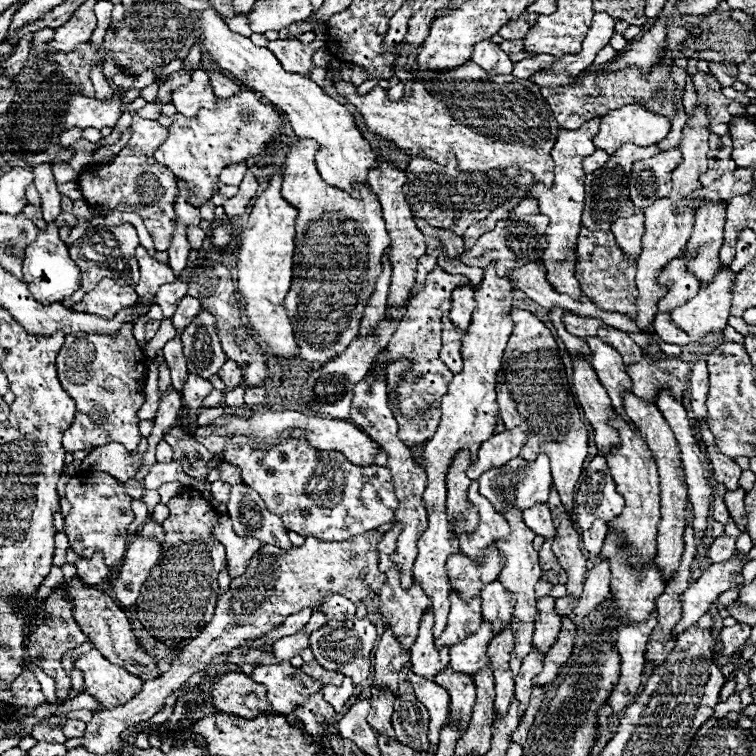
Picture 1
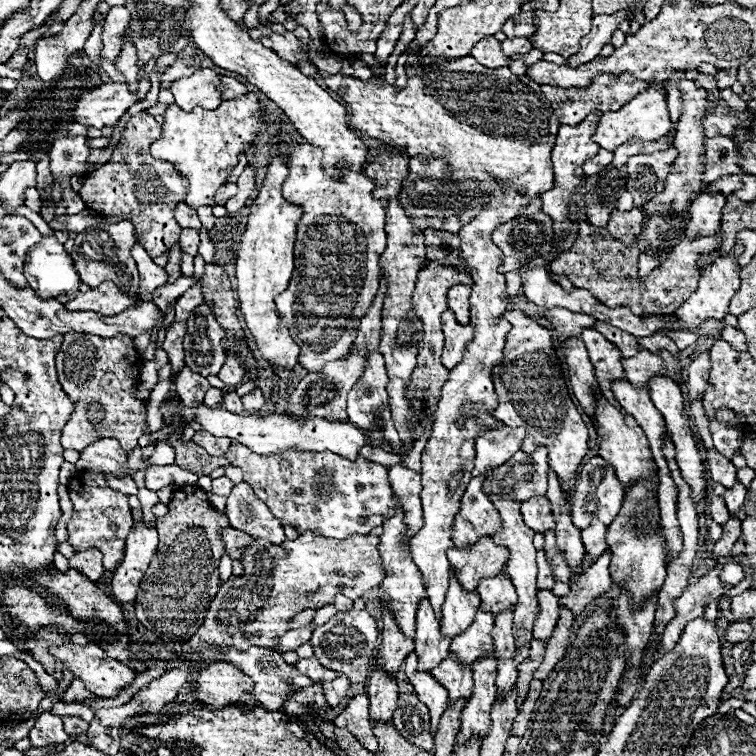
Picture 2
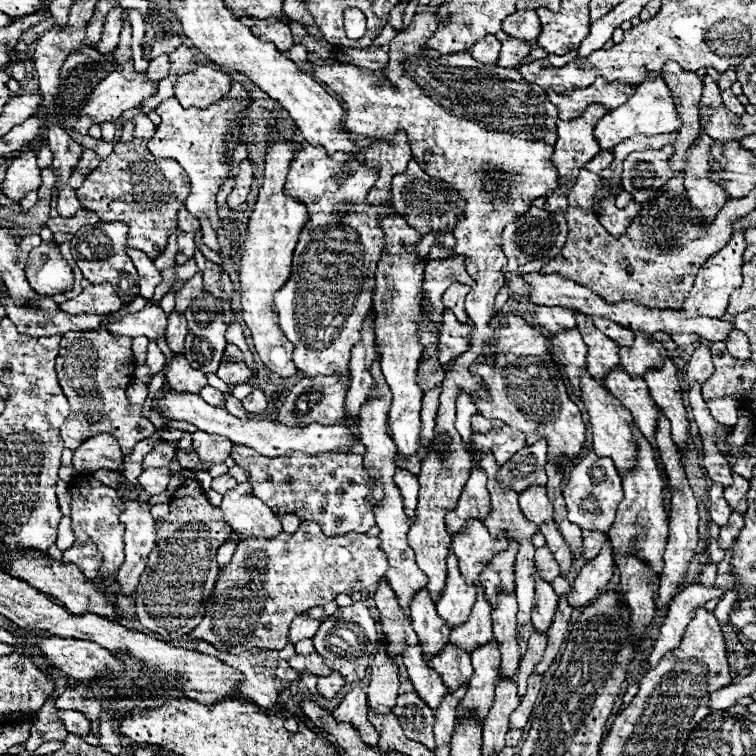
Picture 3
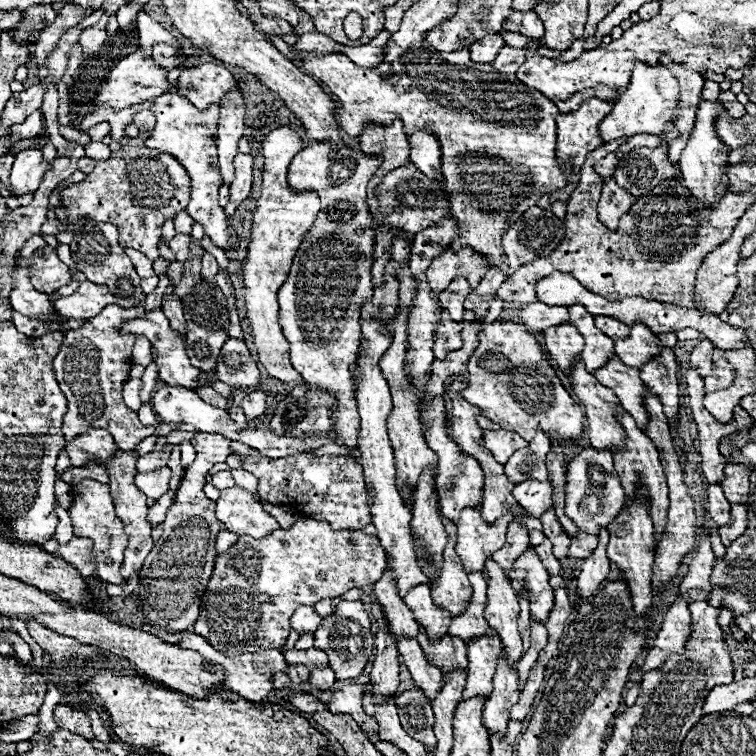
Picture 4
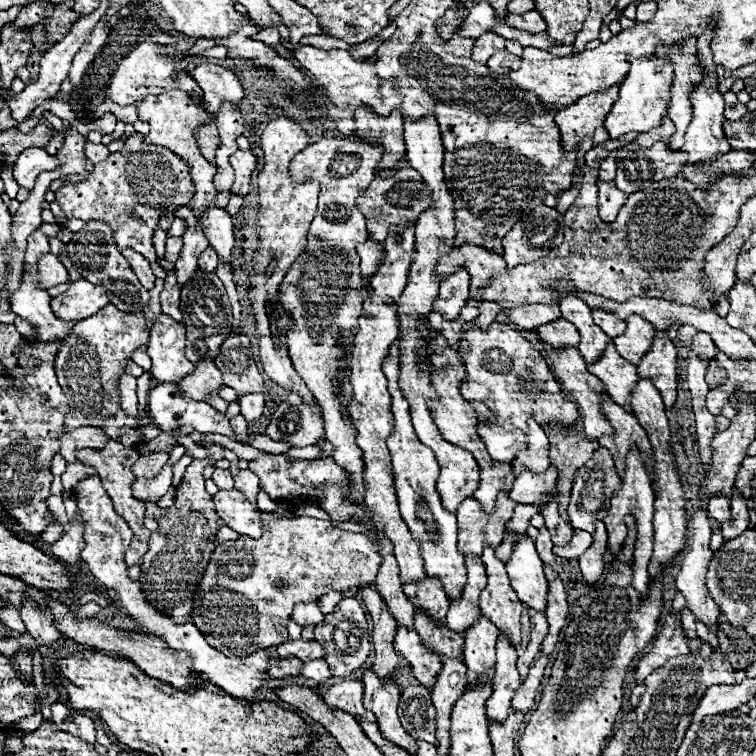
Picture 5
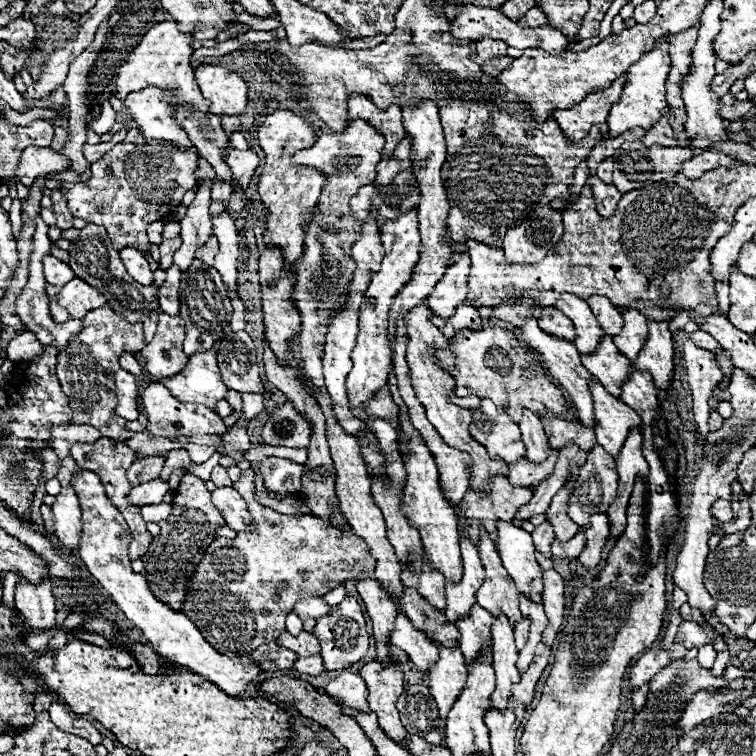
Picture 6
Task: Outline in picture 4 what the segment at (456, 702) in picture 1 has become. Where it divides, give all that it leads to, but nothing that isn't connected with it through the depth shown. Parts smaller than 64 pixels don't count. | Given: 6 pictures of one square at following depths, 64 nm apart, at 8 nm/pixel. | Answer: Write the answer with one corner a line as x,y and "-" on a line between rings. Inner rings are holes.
420,630
418,634
418,642
424,648
424,654
428,656
428,660
432,660
432,664
436,664
444,676
448,676
448,672
452,672
452,668
460,668
460,670
468,670
466,662
466,644
460,638
450,638
444,636
442,640
430,640
426,638
426,632

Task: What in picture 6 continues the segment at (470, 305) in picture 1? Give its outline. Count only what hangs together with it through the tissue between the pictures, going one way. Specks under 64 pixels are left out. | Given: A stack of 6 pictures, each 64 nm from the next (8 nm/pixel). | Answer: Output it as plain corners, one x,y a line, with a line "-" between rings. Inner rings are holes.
466,242
452,244
452,250
462,252
462,258
444,272
444,278
436,284
432,296
428,298
428,306
440,318
450,318
454,314
454,310
466,300
470,258
468,258
468,254
464,254
464,246
466,246

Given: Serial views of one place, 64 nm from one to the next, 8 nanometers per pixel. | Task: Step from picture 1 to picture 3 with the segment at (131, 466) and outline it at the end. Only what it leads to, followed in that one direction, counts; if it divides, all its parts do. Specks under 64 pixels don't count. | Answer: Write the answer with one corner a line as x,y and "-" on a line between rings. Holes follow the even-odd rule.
98,434
74,450
72,466
78,472
98,472
102,468
120,470
122,462
124,454
116,440
110,434

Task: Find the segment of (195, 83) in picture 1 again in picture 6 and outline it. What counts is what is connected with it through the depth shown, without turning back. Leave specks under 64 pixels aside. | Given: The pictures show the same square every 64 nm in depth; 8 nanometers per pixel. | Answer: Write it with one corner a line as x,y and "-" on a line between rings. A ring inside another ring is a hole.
198,66
196,82
202,90
202,96
210,102
212,114
242,114
246,108
246,82
220,66

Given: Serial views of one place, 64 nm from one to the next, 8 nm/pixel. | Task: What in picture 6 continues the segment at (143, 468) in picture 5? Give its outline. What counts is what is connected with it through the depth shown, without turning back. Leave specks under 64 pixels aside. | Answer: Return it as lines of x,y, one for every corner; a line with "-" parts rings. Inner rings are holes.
144,456
140,460
136,460
130,468
128,468
128,480
130,484
140,484
140,482
148,482
160,476
160,470
166,462
166,456

